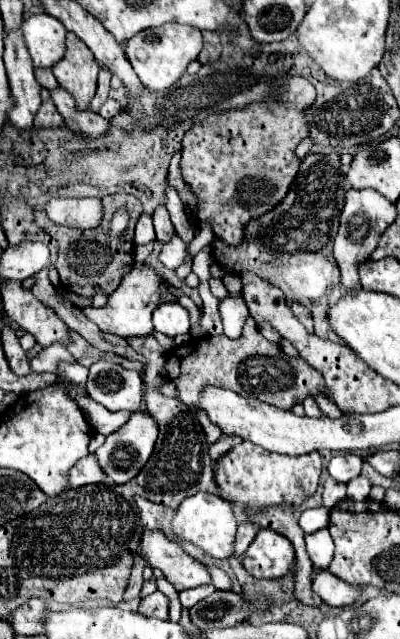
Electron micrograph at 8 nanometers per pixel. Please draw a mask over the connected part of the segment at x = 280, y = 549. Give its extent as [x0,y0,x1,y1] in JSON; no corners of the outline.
[243,530,293,580]

